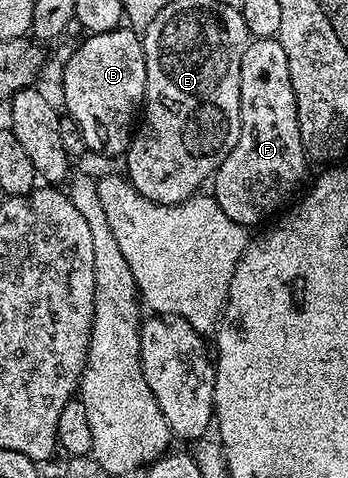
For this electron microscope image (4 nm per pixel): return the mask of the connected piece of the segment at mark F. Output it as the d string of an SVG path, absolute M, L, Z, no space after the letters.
M259 37L250 40L243 51L243 63L239 67L239 143L223 159L211 178L211 196L223 207L223 213L235 223L252 227L265 221L297 188L305 177L307 154L299 135L299 119L295 91L291 87L291 71L287 67L287 51L283 51L276 37Z

